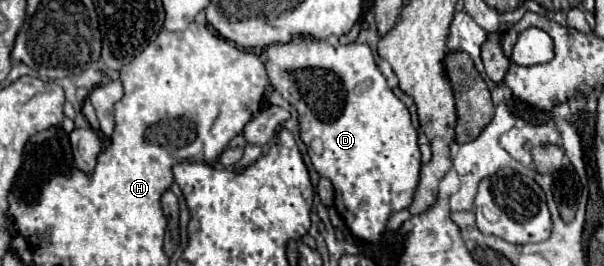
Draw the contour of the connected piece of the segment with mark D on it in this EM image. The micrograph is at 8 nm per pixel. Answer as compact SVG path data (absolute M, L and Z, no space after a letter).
M306 37L288 45L270 45L262 49L260 59L266 63L274 89L298 111L300 139L308 147L310 161L318 175L332 183L334 207L344 225L356 239L380 243L388 219L412 203L420 177L420 147L410 111L388 87L386 77L374 61L374 51L364 43L330 45L328 41Z

